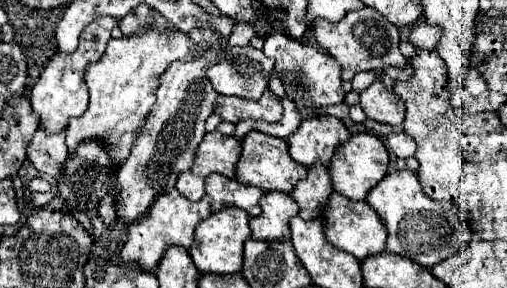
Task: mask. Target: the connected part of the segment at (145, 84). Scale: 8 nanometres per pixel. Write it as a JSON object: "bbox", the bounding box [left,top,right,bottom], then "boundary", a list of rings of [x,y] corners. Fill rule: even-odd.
{"bbox":[66,28,196,170],"boundary":[[[148,28],[144,34],[110,40],[106,52],[98,62],[88,64],[86,86],[90,90],[88,110],[80,118],[72,118],[66,130],[66,146],[76,152],[78,144],[84,140],[98,140],[112,156],[112,170],[118,170],[124,158],[130,154],[130,146],[144,124],[144,118],[152,104],[156,102],[154,90],[158,86],[160,74],[174,60],[192,60],[196,54],[190,48],[190,38],[176,30],[160,34],[154,28]]]}

